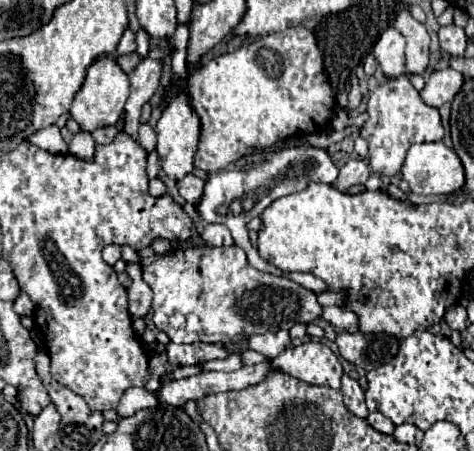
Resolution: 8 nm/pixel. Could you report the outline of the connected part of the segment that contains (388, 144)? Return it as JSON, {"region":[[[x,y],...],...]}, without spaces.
{"region":[[[408,76],[388,78],[380,84],[368,100],[368,122],[362,126],[360,136],[366,138],[370,148],[370,168],[382,176],[396,176],[402,168],[404,156],[412,142],[440,142],[444,128],[436,108],[420,100],[418,90],[410,84]]]}

